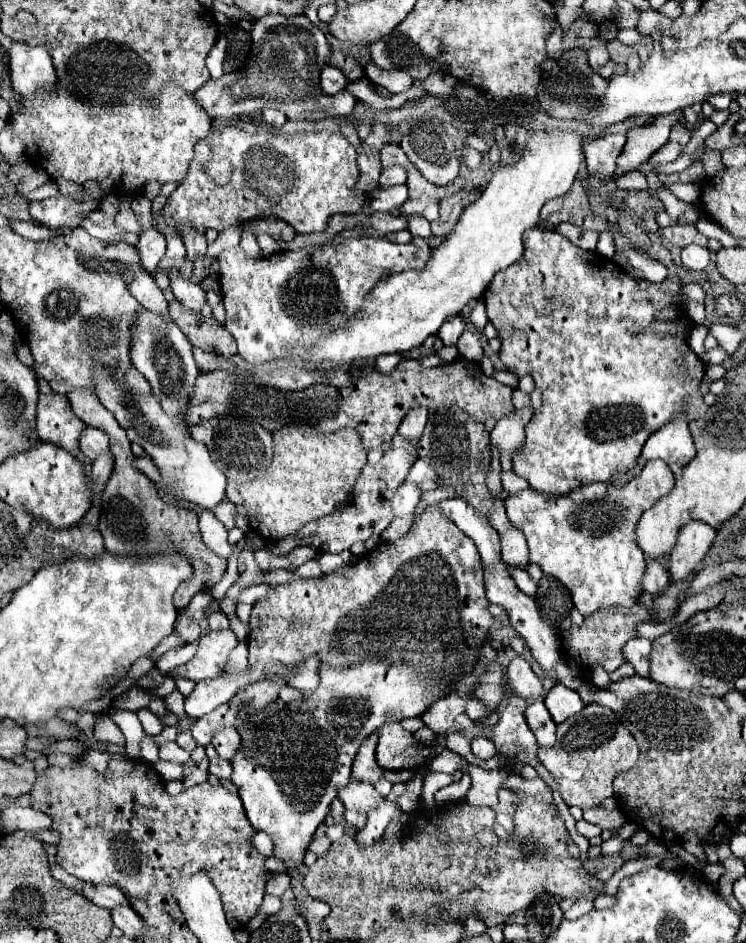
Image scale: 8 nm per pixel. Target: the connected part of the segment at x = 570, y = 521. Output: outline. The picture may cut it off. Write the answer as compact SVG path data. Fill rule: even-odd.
M652 459L640 475L622 487L596 483L570 491L568 495L542 495L526 489L506 495L504 505L508 519L528 541L530 563L538 563L544 575L552 575L564 583L574 607L586 617L600 607L632 607L640 599L646 559L634 539L636 523L672 487L672 471L662 459Z

